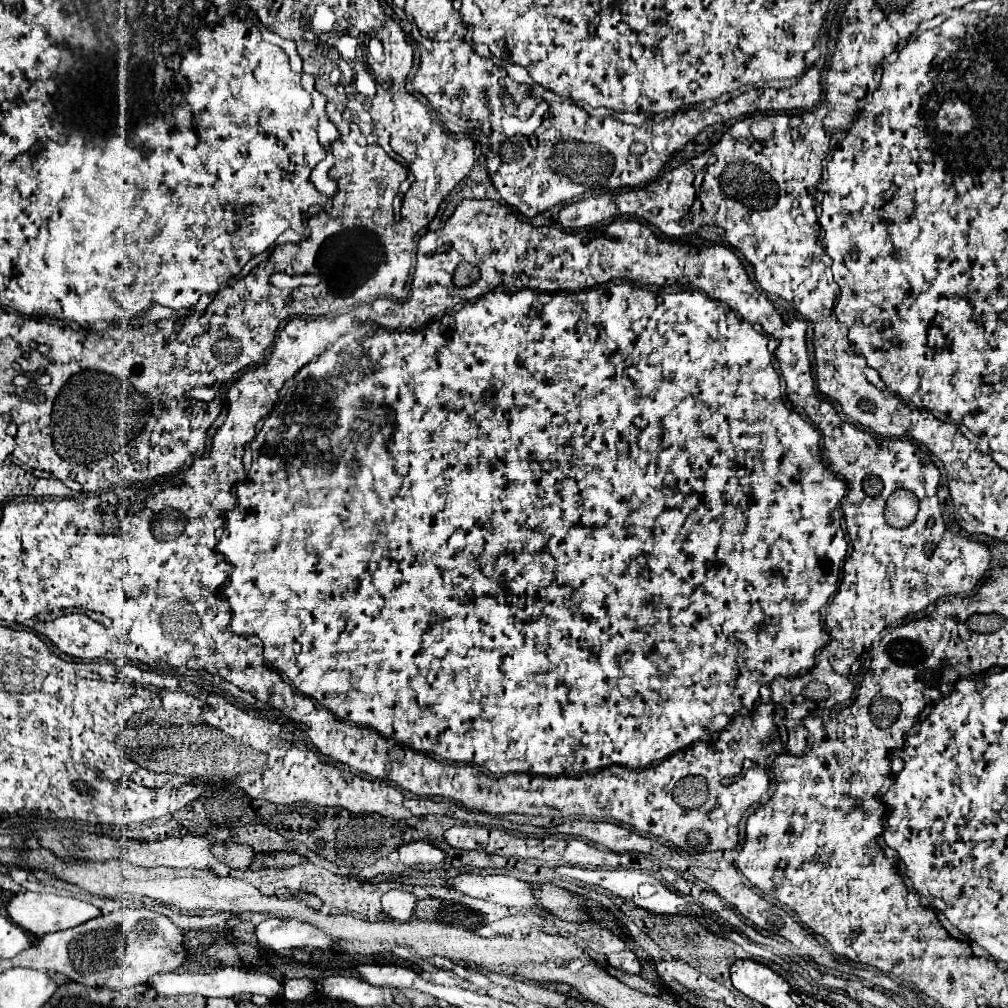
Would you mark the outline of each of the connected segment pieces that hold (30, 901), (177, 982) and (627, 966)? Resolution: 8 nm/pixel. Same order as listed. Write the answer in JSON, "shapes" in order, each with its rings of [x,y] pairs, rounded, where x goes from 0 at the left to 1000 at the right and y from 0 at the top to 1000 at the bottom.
{"shapes":[[[[26,884],[22,888],[14,888],[14,892],[8,898],[8,908],[22,922],[26,922],[34,928],[46,928],[46,926],[54,926],[54,924],[71,922],[75,918],[81,918],[81,916],[97,910],[99,904],[93,898],[83,896],[79,892],[60,890],[60,888],[52,888],[52,886],[30,886],[30,884]]],[[[224,959],[220,963],[214,963],[212,967],[190,967],[190,965],[163,965],[163,967],[151,967],[147,971],[147,977],[155,981],[157,987],[200,987],[200,989],[232,989],[240,985],[258,985],[266,991],[280,989],[280,975],[274,973],[268,967],[260,965],[246,965],[232,959]]],[[[617,943],[617,945],[605,945],[603,947],[603,957],[617,961],[619,965],[633,967],[635,965],[635,953],[627,943]]]]}

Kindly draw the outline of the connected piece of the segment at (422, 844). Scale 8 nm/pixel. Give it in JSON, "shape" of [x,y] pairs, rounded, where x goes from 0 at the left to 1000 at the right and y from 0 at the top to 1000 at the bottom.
{"shape":[[[409,834],[409,836],[401,836],[395,840],[397,846],[397,854],[401,858],[415,858],[415,856],[423,856],[423,858],[431,858],[431,860],[438,860],[442,854],[442,846],[437,844],[435,840],[431,840],[425,834]]]}

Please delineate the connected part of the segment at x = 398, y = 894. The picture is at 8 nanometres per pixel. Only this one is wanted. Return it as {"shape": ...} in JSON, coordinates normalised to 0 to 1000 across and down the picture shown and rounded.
{"shape":[[[391,882],[391,884],[385,884],[385,886],[379,890],[379,902],[381,902],[381,906],[387,908],[389,912],[401,916],[401,914],[409,912],[413,894],[415,894],[413,888],[405,886],[405,884]]]}

